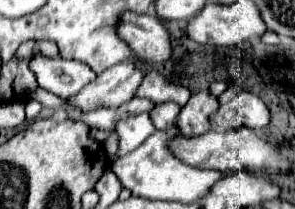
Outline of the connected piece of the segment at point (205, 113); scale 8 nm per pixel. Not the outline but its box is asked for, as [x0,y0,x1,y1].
[178,90,218,138]

